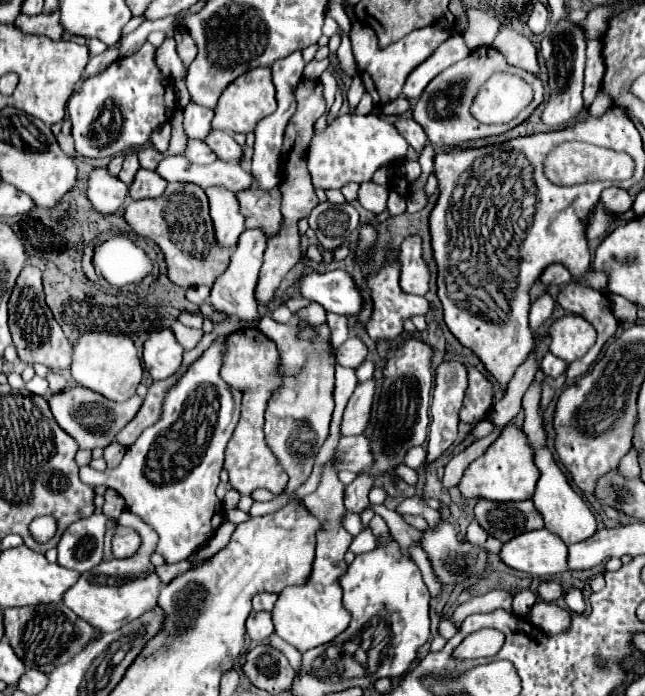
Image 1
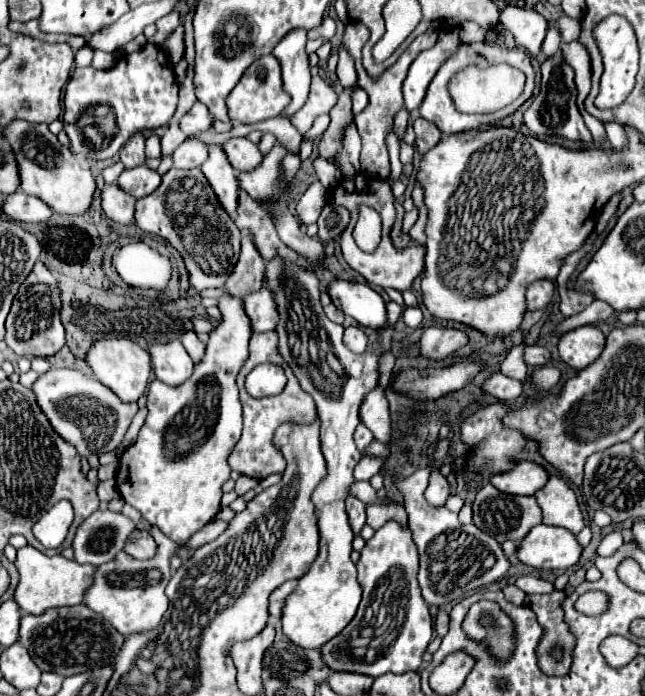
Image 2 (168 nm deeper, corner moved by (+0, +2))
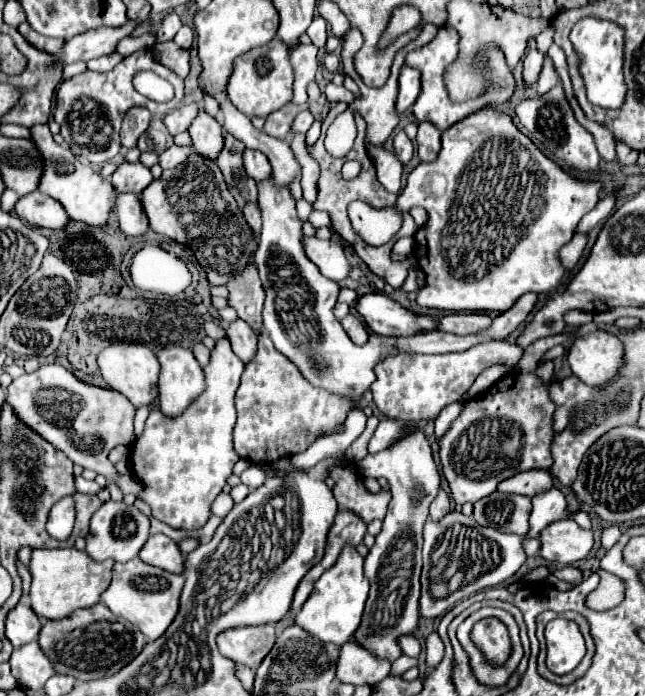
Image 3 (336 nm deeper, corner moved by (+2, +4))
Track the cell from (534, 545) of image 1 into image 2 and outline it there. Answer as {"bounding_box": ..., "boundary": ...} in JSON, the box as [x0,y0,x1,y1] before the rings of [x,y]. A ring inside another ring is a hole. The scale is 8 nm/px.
{"bounding_box":[517,526,581,570],"boundary":[[[535,526],[517,550],[517,558],[539,570],[573,566],[581,556],[581,546],[573,532],[559,526]]]}

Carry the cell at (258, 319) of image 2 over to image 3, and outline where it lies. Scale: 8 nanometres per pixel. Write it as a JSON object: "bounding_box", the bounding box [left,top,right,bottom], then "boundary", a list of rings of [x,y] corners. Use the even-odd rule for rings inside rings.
{"bounding_box":[227,318,257,362],"boundary":[[[237,318],[235,322],[229,324],[227,328],[227,338],[233,346],[233,352],[243,360],[243,362],[249,362],[255,354],[255,348],[257,348],[257,332],[245,324],[245,320]]]}

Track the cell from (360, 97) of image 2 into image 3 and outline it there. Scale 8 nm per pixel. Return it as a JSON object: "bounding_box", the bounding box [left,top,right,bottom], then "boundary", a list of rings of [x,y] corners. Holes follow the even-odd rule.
{"bounding_box":[325,82,355,104],"boundary":[[[333,82],[327,84],[325,88],[325,94],[327,94],[327,100],[329,102],[347,102],[347,104],[353,104],[355,102],[355,94],[349,92],[345,86],[333,86]]]}

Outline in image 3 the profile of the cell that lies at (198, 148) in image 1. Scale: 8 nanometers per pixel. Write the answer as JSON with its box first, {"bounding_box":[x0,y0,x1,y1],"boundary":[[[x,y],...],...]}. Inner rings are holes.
{"bounding_box":[159,146,193,170],"boundary":[[[171,146],[171,148],[167,148],[161,156],[159,156],[159,164],[161,164],[161,168],[163,170],[167,170],[167,168],[177,168],[179,164],[183,164],[187,158],[189,158],[189,154],[193,152],[193,148],[191,146]]]}

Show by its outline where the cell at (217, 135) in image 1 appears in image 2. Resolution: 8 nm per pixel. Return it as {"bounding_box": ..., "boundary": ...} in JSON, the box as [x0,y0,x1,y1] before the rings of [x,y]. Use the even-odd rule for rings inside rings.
{"bounding_box":[225,138,263,172],"boundary":[[[231,138],[225,142],[225,152],[237,172],[251,172],[263,162],[263,154],[259,152],[257,144],[247,138]]]}

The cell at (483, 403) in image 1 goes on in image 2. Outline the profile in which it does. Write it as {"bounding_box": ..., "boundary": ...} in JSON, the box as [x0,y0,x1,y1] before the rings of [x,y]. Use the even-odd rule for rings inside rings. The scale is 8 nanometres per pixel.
{"bounding_box":[483,372,523,402],"boundary":[[[501,372],[493,374],[493,378],[487,380],[483,388],[489,396],[493,396],[499,402],[519,402],[523,396],[523,384]]]}

